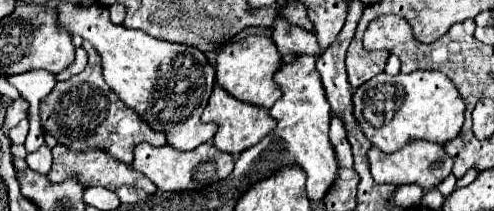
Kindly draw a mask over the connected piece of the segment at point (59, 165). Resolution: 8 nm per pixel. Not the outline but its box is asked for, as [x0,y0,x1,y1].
[48,145,156,195]

